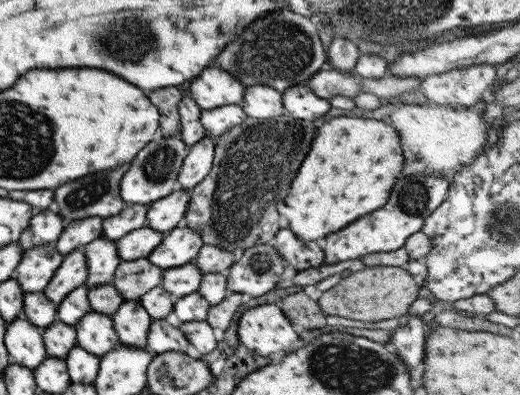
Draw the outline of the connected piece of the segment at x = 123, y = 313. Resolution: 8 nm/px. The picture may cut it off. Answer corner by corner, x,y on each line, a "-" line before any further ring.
138,300
122,301
110,315
120,345
143,349
152,319

